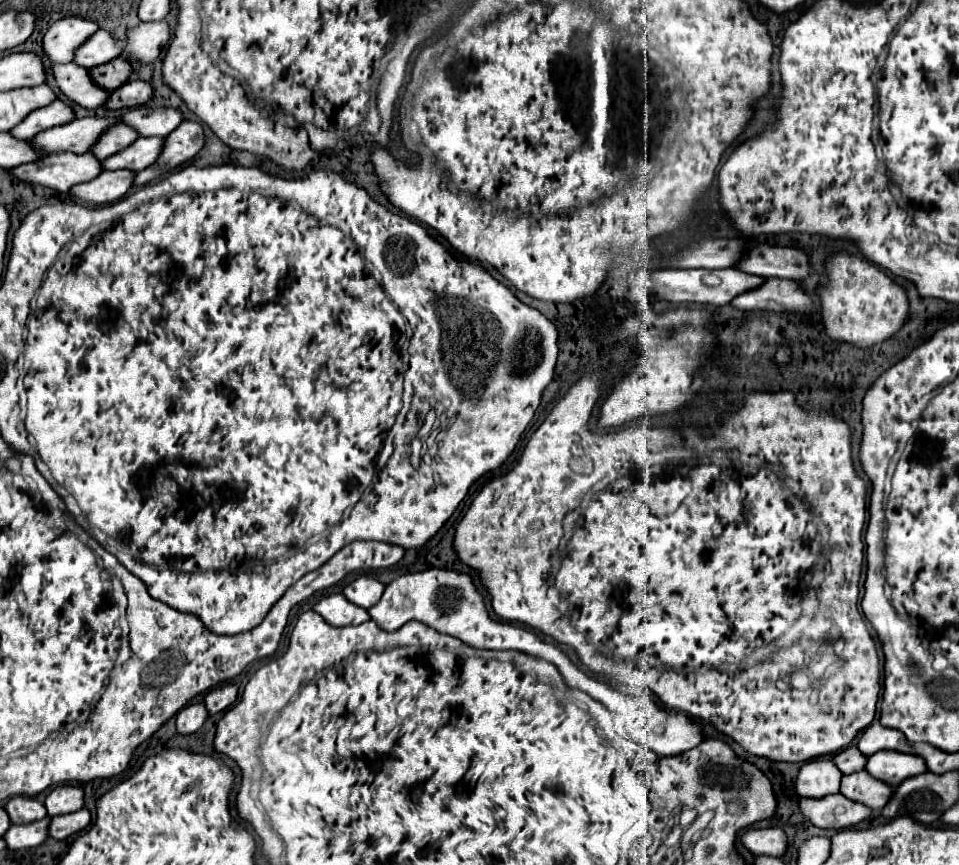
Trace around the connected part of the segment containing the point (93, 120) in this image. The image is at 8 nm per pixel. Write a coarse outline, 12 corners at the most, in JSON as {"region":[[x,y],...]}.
{"region":[[75,119],[29,141],[51,153],[87,153],[119,119]]}

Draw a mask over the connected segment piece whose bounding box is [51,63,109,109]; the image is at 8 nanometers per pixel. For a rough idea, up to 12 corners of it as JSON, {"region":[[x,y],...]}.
{"region":[[75,63],[53,65],[59,91],[83,109],[97,109],[109,91]]}

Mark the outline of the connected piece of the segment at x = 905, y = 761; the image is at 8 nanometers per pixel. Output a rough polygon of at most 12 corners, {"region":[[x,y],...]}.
{"region":[[877,751],[865,771],[889,787],[925,773],[919,755]]}

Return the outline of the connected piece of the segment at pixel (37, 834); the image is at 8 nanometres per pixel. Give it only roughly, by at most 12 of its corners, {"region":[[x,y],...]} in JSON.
{"region":[[49,817],[11,825],[3,837],[7,849],[31,849],[47,839]]}

